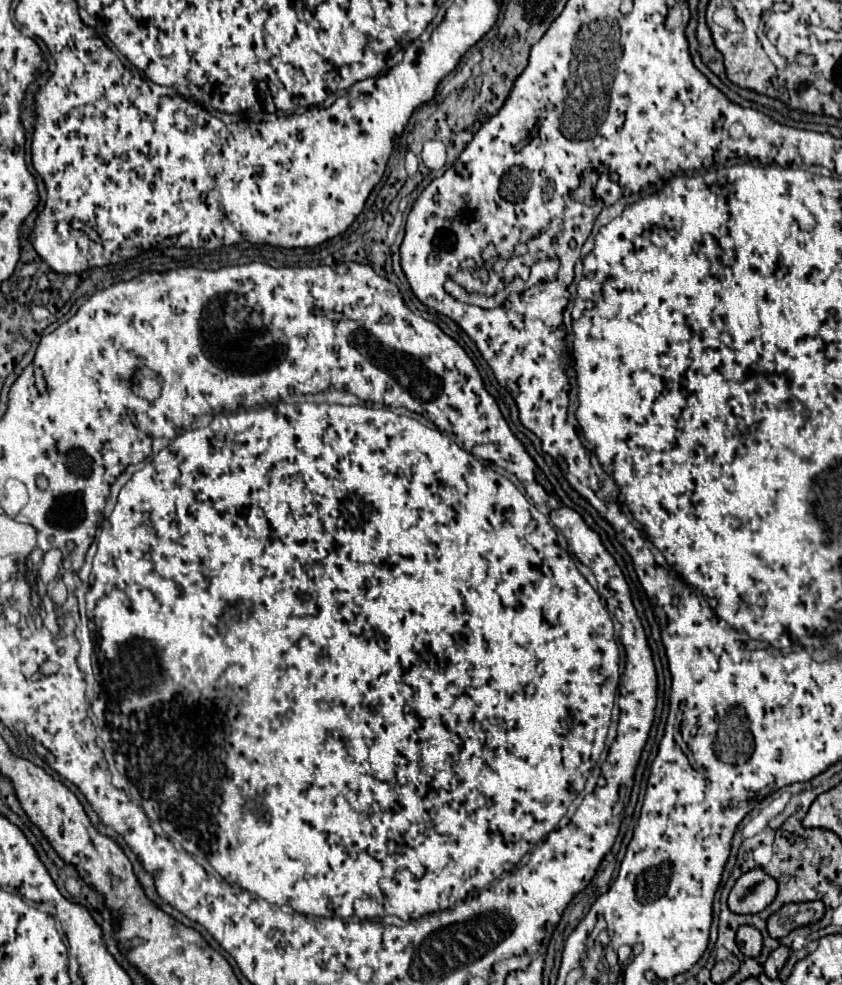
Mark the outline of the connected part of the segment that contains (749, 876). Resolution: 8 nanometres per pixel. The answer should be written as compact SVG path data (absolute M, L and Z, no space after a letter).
M762 868L744 872L730 890L728 906L736 914L756 914L764 910L776 896L778 884Z

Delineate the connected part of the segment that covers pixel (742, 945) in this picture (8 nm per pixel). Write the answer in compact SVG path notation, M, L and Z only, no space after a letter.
M744 924L736 932L736 944L738 944L738 948L742 950L744 956L756 958L762 950L762 934L760 934L758 928Z

